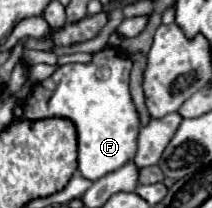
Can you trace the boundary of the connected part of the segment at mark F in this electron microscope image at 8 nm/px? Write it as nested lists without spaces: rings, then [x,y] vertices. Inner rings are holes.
[[[103,48],[91,56],[89,64],[59,66],[47,80],[33,84],[23,112],[27,120],[69,118],[79,138],[79,172],[89,180],[115,172],[135,158],[137,136],[141,130],[139,112],[129,92],[133,62],[119,48]]]

